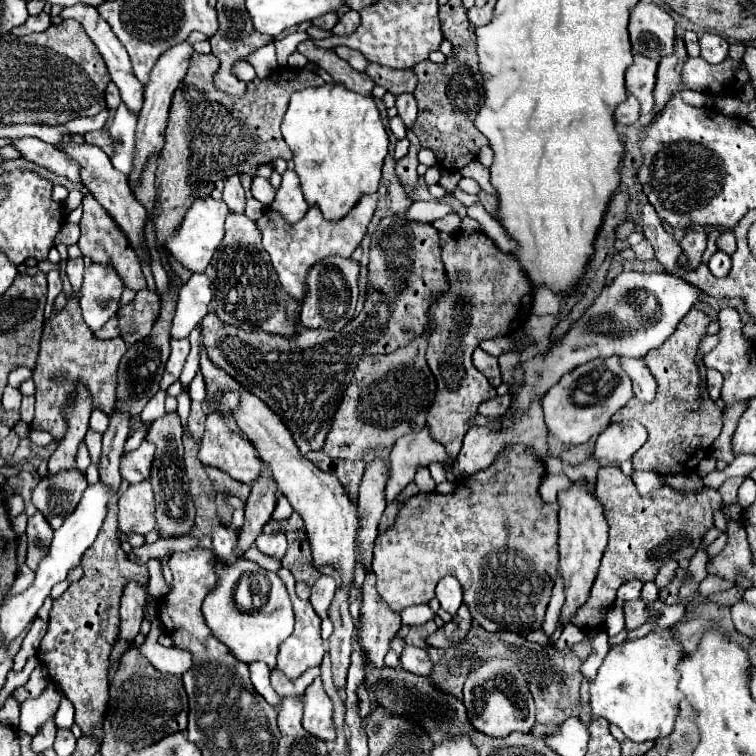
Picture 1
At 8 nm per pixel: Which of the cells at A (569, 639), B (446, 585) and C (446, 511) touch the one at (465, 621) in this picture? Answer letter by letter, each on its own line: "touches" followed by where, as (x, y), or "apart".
A: apart
B: touches (458, 609)
C: touches (469, 610)

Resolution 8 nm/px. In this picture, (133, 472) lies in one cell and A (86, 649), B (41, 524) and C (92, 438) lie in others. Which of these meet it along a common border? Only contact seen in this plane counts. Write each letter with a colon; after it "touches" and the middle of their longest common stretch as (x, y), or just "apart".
A: touches (119, 466)
B: apart
C: apart

